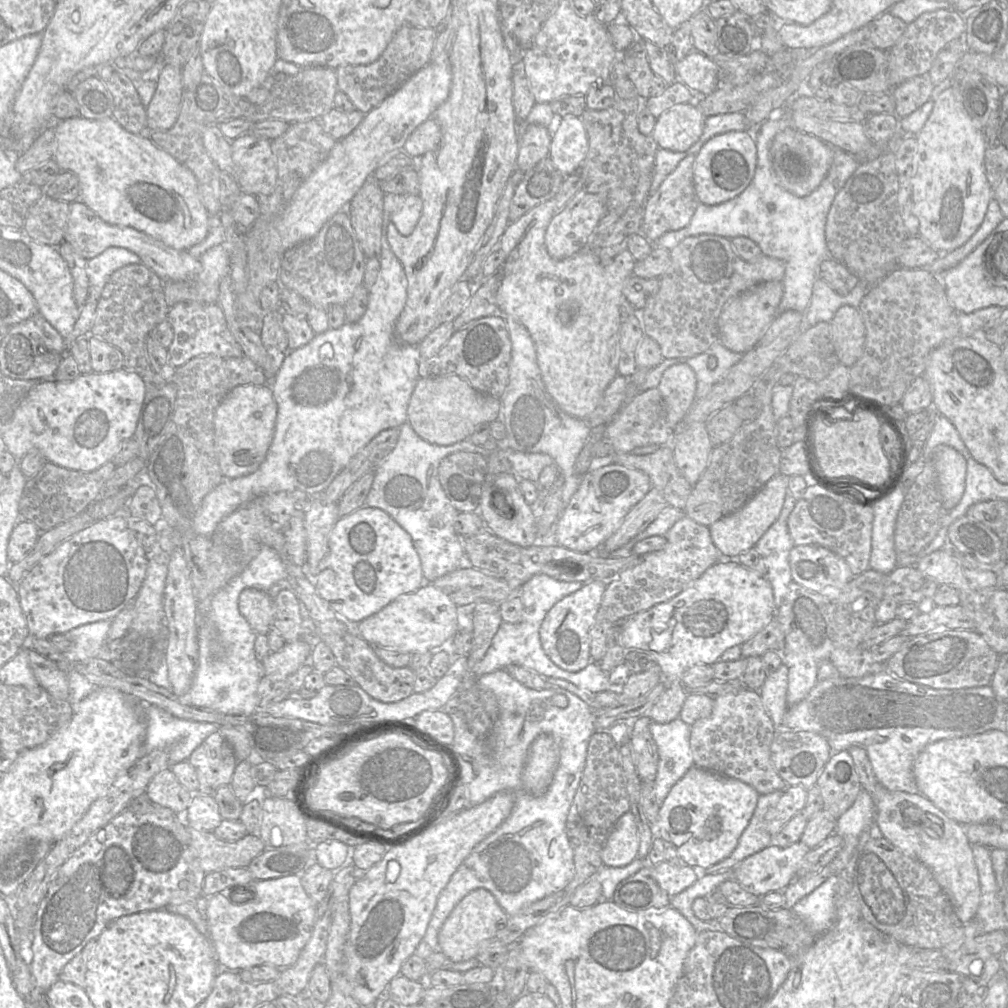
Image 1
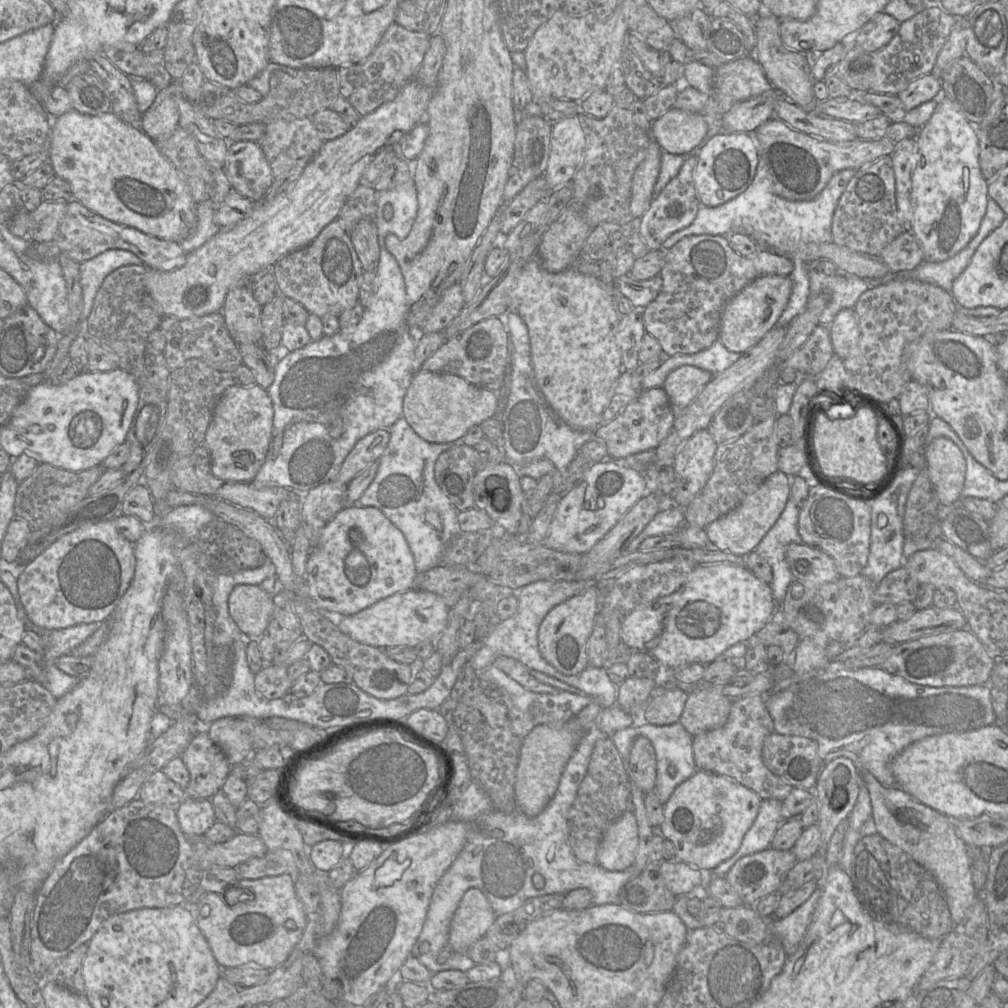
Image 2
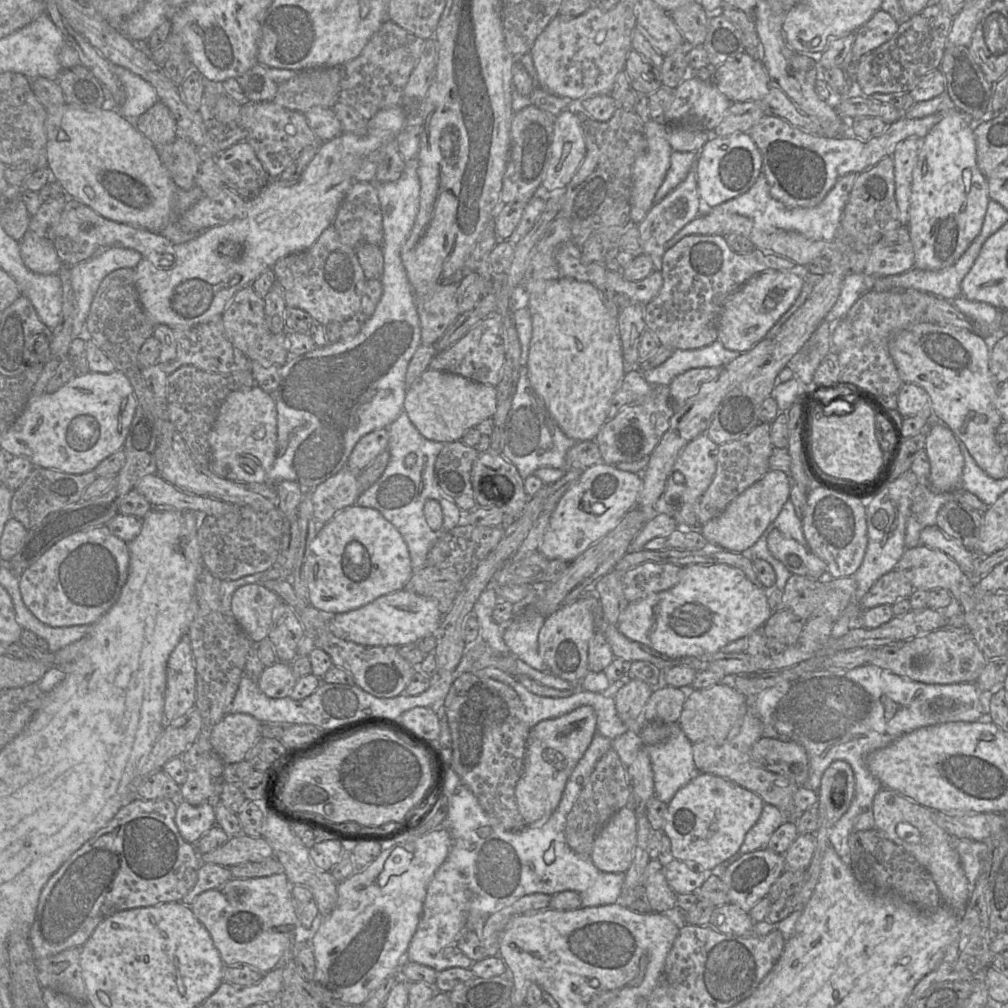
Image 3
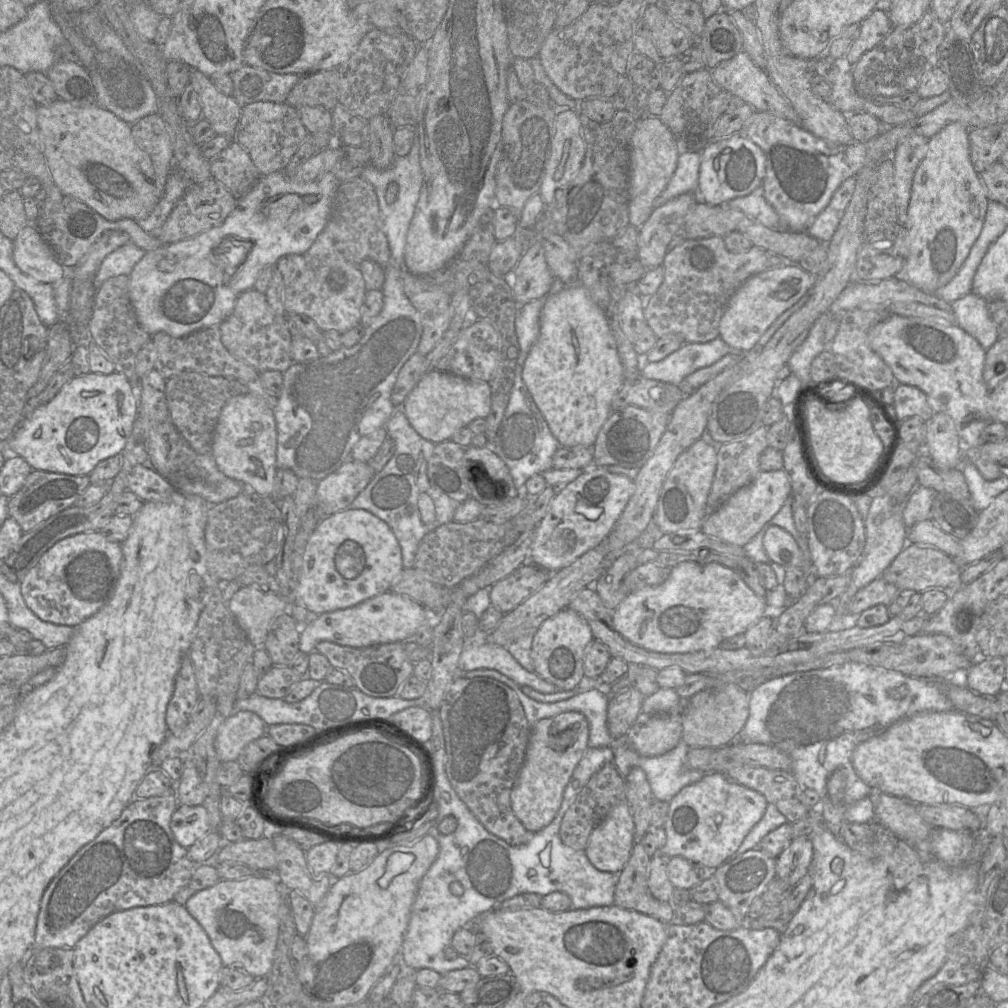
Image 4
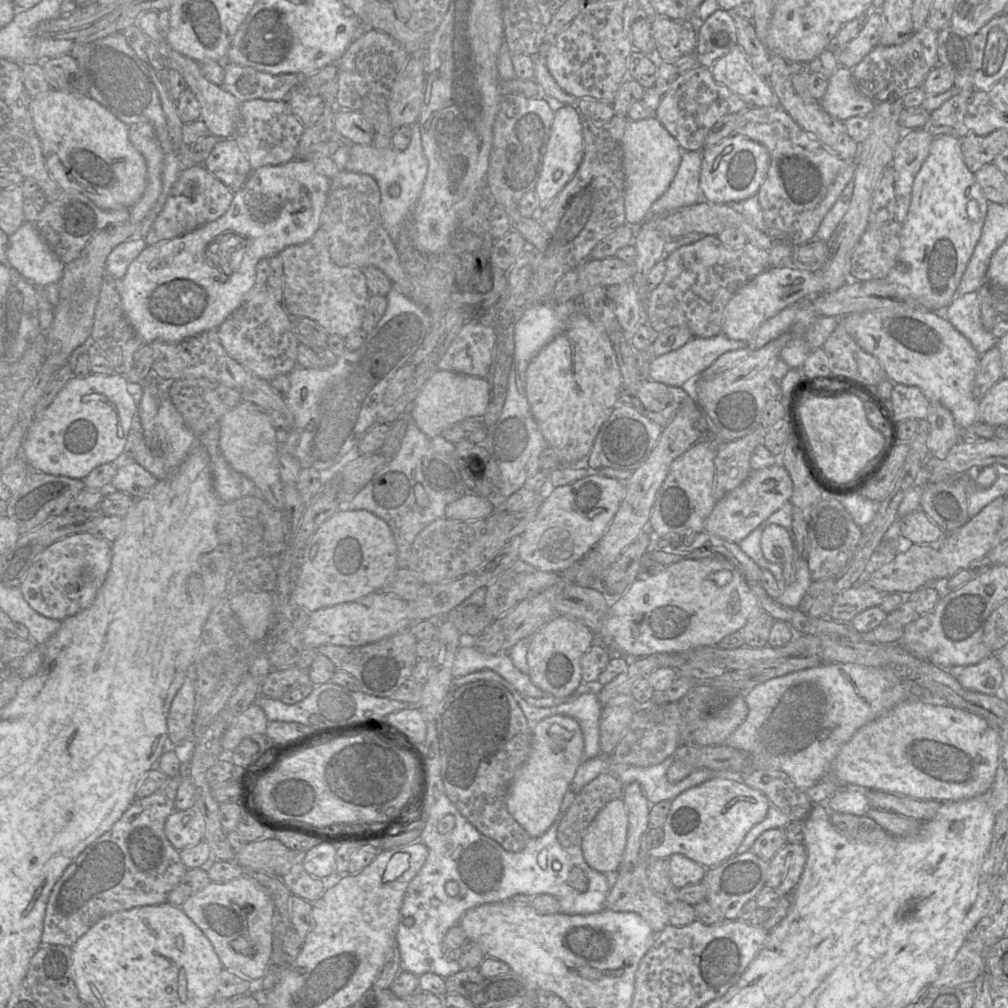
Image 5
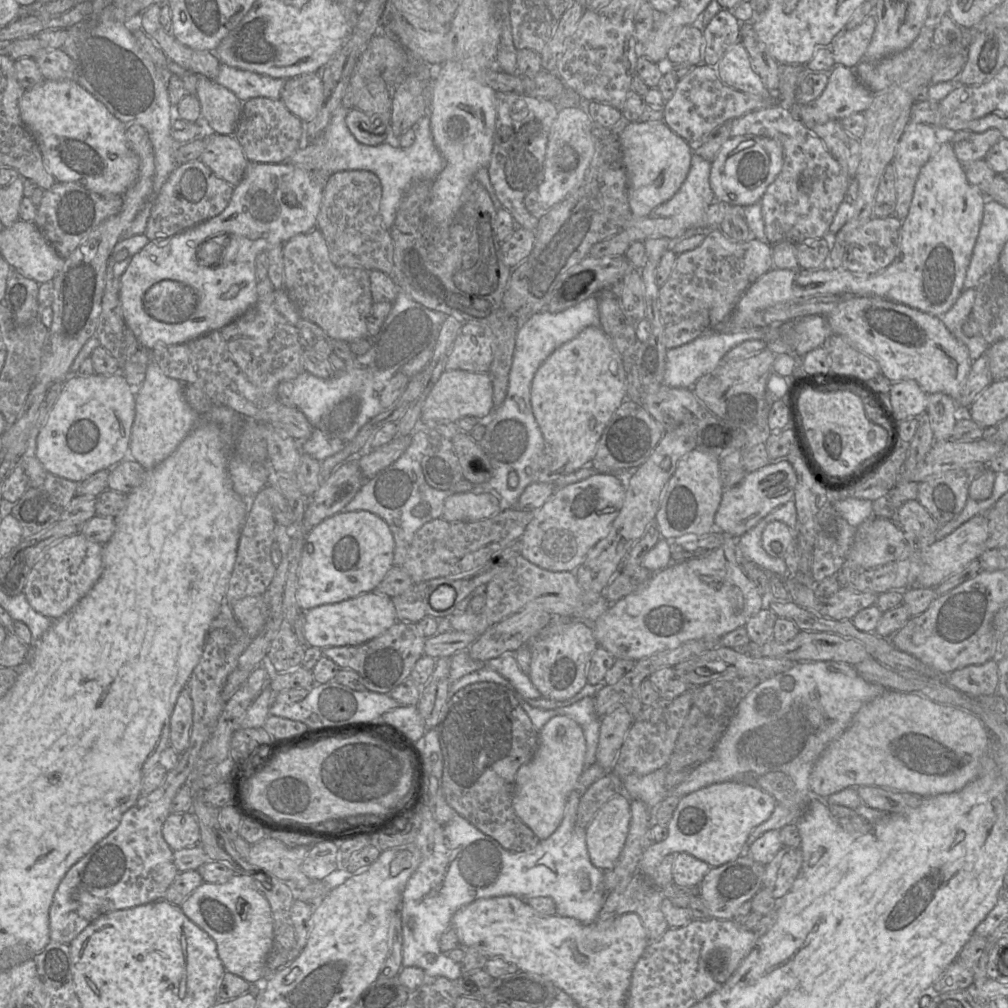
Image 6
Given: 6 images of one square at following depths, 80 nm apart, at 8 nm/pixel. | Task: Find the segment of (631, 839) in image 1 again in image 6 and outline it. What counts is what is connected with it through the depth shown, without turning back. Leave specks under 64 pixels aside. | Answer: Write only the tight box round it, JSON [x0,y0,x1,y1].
[586,794,631,870]

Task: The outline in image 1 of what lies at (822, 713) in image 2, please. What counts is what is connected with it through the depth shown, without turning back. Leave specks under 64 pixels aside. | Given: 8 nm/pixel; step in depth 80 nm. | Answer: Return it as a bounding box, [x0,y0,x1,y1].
[782,670,1007,793]

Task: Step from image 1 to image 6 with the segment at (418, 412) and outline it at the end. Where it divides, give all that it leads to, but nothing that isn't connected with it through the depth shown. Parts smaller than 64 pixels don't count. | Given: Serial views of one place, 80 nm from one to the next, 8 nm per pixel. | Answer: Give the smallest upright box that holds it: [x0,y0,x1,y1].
[419,370,493,426]

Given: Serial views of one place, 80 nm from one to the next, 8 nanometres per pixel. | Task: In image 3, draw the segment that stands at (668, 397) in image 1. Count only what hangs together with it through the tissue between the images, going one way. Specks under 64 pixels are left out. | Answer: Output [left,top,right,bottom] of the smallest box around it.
[669,367,721,412]

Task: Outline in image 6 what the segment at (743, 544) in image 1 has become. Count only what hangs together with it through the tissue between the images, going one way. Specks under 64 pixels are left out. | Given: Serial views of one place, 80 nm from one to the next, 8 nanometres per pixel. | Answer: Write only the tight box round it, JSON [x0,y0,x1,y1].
[714,458,796,538]

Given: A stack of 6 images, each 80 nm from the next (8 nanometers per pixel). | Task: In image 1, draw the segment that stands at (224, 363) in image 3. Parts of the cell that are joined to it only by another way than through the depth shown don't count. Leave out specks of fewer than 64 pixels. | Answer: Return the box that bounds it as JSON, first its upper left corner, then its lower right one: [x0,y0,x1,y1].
[166,302,243,368]

